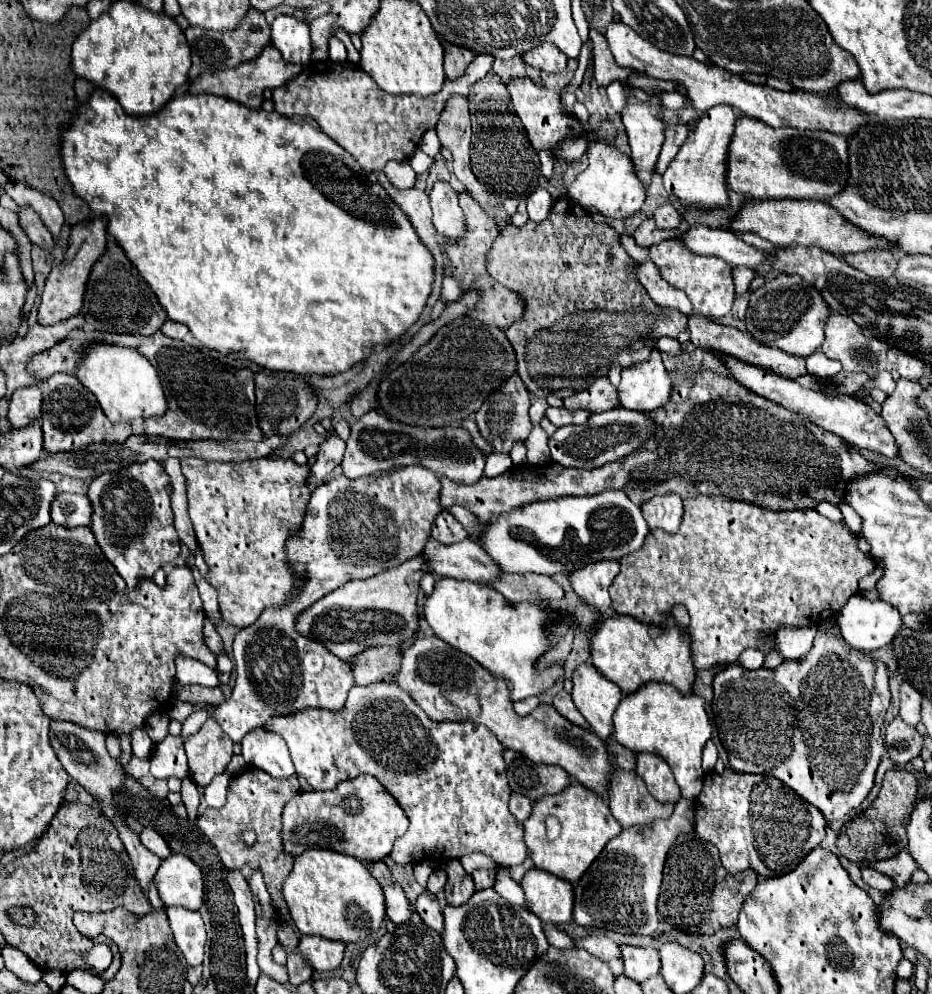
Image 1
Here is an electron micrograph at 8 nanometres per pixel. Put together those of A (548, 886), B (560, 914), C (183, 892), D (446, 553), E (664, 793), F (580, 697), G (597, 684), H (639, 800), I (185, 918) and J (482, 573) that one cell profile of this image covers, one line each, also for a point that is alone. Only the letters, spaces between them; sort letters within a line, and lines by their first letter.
A B
C
D J
E
F G
H
I

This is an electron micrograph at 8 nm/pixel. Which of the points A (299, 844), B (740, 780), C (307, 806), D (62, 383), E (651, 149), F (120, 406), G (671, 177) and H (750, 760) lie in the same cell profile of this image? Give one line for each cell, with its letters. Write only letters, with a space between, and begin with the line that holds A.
A C
B
D
E
F
G
H

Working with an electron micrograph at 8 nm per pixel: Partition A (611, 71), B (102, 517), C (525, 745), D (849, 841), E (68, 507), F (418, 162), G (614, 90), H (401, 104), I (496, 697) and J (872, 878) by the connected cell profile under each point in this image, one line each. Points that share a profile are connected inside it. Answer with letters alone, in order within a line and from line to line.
A
B
C I
D
E
F
G
H
J

